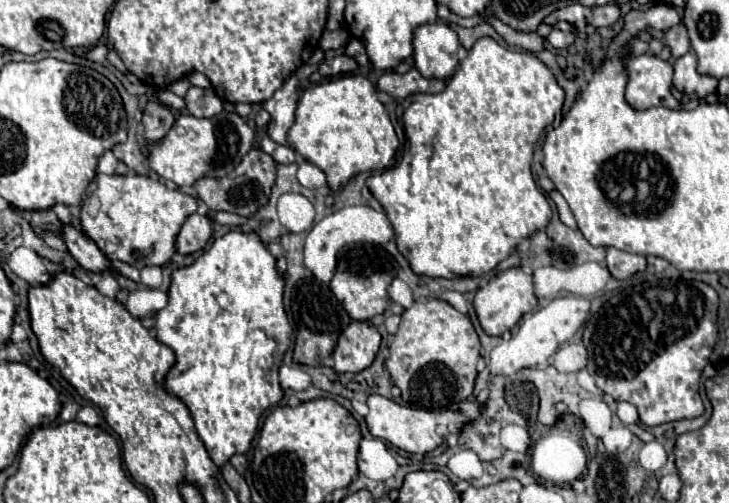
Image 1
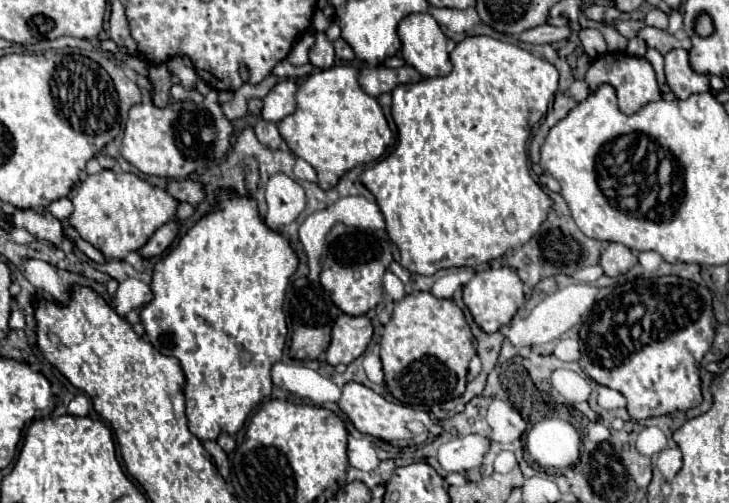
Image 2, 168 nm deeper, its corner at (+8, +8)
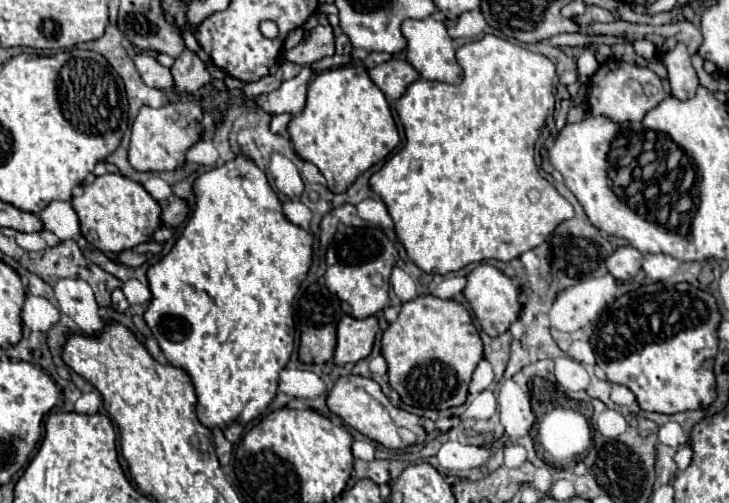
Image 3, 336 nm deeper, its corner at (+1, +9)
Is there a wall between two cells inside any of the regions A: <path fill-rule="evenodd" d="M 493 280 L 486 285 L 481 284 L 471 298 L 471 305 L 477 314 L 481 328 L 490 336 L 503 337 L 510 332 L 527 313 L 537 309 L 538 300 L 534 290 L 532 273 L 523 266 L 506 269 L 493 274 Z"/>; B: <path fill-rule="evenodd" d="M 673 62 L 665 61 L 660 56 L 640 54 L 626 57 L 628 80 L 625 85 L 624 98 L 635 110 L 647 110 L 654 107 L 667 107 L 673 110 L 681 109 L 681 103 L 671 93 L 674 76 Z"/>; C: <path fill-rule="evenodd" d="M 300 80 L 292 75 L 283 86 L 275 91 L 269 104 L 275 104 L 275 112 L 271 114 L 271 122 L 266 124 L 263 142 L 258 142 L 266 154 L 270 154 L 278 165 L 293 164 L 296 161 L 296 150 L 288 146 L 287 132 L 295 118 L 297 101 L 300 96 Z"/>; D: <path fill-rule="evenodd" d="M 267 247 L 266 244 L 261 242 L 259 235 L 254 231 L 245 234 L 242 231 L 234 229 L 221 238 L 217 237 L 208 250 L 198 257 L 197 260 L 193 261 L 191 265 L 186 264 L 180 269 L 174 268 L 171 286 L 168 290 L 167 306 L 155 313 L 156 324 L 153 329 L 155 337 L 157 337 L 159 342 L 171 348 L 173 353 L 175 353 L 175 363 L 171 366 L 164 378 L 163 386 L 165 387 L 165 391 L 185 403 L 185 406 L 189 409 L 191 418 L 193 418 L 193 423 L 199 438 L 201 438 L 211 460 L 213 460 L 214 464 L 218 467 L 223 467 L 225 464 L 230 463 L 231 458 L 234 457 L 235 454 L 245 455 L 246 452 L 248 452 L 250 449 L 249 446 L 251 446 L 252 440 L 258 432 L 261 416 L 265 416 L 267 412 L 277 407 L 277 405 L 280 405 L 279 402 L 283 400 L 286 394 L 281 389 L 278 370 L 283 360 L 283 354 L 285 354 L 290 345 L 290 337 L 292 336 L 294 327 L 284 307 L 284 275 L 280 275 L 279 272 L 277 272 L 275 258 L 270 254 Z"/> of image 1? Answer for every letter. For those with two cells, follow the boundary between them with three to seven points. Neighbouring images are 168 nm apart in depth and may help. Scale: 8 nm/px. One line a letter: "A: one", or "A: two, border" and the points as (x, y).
A: one
B: one
C: two, border (264, 134), (272, 141), (276, 141), (281, 145), (287, 145)
D: one

